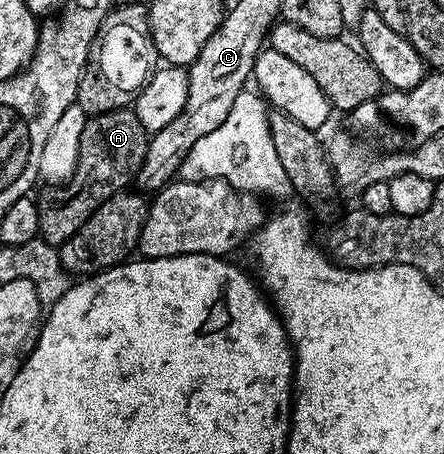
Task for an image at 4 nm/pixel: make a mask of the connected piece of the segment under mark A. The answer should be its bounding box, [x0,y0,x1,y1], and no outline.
[39,109,149,247]

